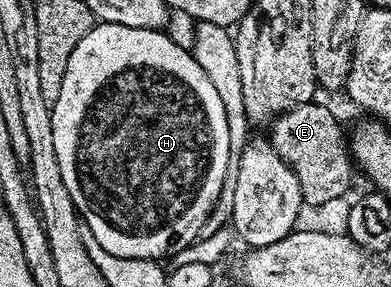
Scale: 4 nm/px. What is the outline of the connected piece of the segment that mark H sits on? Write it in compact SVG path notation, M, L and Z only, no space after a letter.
M96 23L77 42L76 48L69 55L68 65L65 66L60 82L60 93L53 103L53 143L57 145L57 163L61 166L61 178L65 178L69 198L73 198L82 223L87 224L89 230L93 230L97 242L101 242L101 246L105 246L109 254L117 254L117 258L162 261L163 256L169 255L170 252L172 255L185 250L204 231L207 216L214 208L225 181L230 152L229 123L226 122L225 106L222 105L216 87L209 80L209 74L205 74L186 47L179 47L178 42L170 40L167 34L163 30Z

